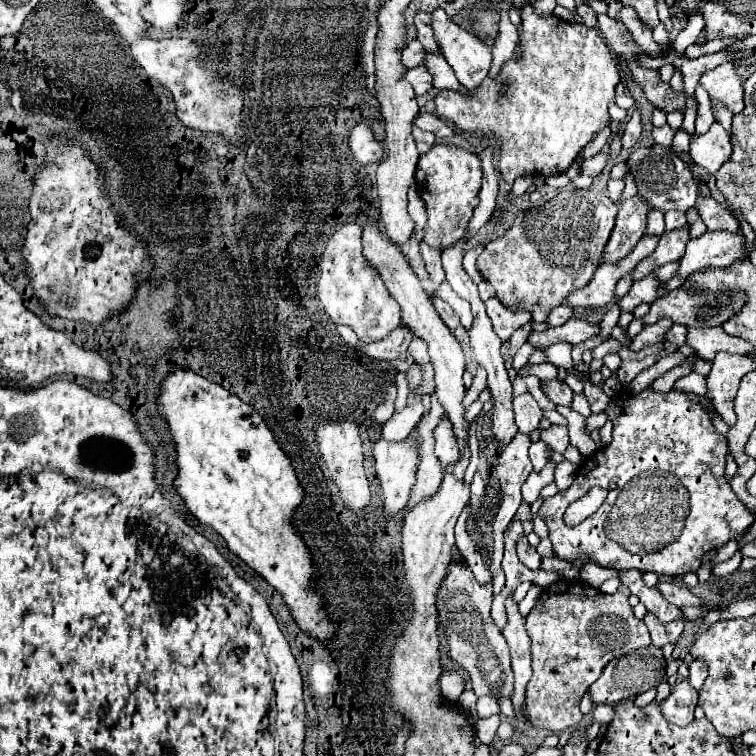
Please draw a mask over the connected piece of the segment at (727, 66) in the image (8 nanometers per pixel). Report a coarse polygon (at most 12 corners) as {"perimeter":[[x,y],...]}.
{"perimeter":[[722,63],[700,79],[710,97],[734,113],[744,109],[744,79],[734,63]]}

